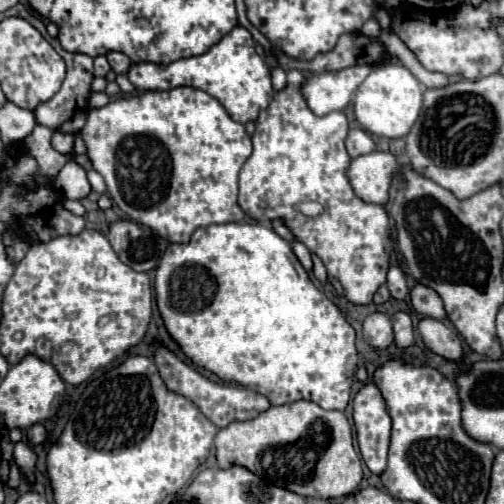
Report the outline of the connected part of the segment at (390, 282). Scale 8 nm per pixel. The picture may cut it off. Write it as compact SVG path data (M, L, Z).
M391 267L389 269L389 275L387 275L387 287L391 291L391 295L397 299L397 301L403 301L409 293L409 287L405 283L405 275L399 267Z

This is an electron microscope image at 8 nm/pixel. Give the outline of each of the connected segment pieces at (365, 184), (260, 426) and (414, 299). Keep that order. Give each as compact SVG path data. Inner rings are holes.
M373 151L351 159L347 177L357 197L361 197L365 203L385 205L389 197L391 177L399 169L401 163L397 161L397 157L393 157L391 153Z
M295 401L295 403L287 403L287 405L273 405L251 421L229 423L225 429L221 429L215 435L215 449L217 449L217 463L221 469L229 469L231 465L247 467L251 473L259 475L263 481L269 481L271 485L277 485L283 489L289 489L301 497L335 499L335 497L351 495L363 479L361 457L353 447L351 425L349 425L345 413L321 409L313 401ZM323 455L325 455L325 479L313 479L317 461Z
M415 283L415 287L411 289L411 305L417 313L421 313L425 317L433 317L433 319L445 317L441 297L431 287L425 287L421 283Z

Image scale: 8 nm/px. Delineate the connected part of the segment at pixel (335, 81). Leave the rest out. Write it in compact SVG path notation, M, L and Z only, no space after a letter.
M353 65L341 71L317 73L305 79L305 83L301 85L301 93L309 109L317 115L343 111L369 71L369 65Z

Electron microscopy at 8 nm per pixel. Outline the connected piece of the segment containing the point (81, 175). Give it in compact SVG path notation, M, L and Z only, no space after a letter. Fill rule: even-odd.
M69 161L57 175L55 179L55 187L67 197L67 199L83 199L91 193L91 185L87 181L87 173L85 169L75 163Z

